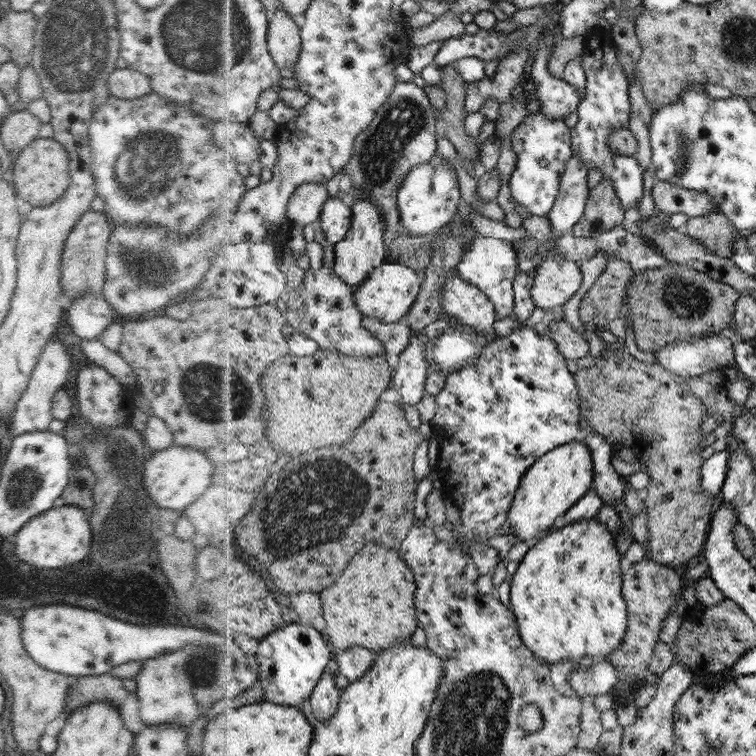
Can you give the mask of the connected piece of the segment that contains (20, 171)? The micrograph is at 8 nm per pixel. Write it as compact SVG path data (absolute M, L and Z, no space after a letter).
M38 137L22 149L13 166L13 183L19 201L28 201L33 207L48 206L66 192L70 184L67 150L54 137Z

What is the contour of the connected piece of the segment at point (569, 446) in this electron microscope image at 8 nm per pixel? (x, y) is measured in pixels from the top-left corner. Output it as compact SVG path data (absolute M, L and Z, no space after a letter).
M584 440L568 442L545 455L546 458L540 457L530 466L514 492L514 501L506 518L516 537L514 544L536 542L558 517L564 516L593 487L593 453Z

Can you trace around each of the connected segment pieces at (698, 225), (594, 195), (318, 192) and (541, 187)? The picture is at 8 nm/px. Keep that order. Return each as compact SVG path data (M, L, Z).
M710 212L706 216L689 217L684 234L699 244L705 246L707 251L721 258L731 258L734 253L735 241L742 234L730 223L730 219L721 212Z
M604 175L589 192L582 218L572 228L570 234L582 238L597 238L600 234L621 225L624 212L625 208L616 193L612 179Z
M308 182L290 199L289 221L293 227L306 228L322 218L326 203L332 198L326 183Z
M544 111L526 115L522 123L510 136L512 150L516 154L516 167L509 179L512 198L524 205L532 215L546 217L552 212L561 194L561 178L572 156L570 133L572 130L564 123L564 118L550 119Z

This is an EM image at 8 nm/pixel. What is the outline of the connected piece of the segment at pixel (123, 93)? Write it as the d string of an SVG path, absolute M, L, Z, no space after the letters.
M130 67L116 68L108 77L107 87L108 94L118 98L138 99L150 92L150 77Z

